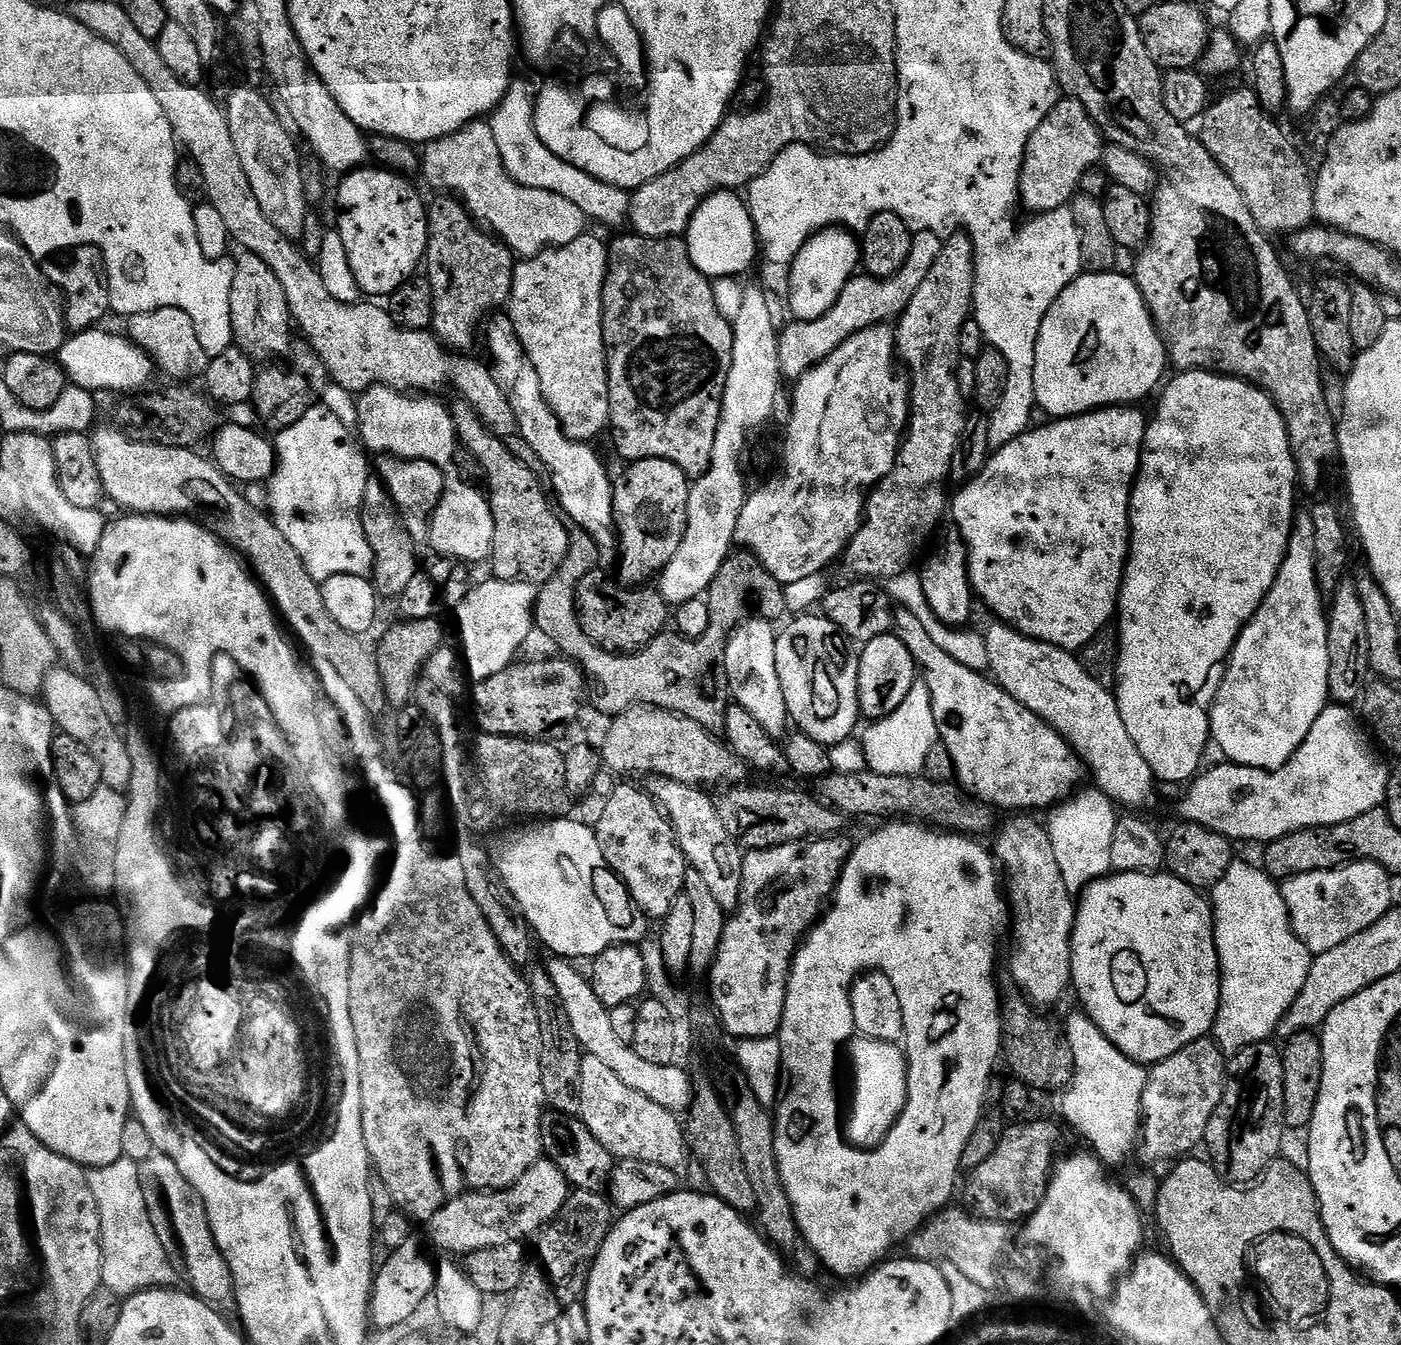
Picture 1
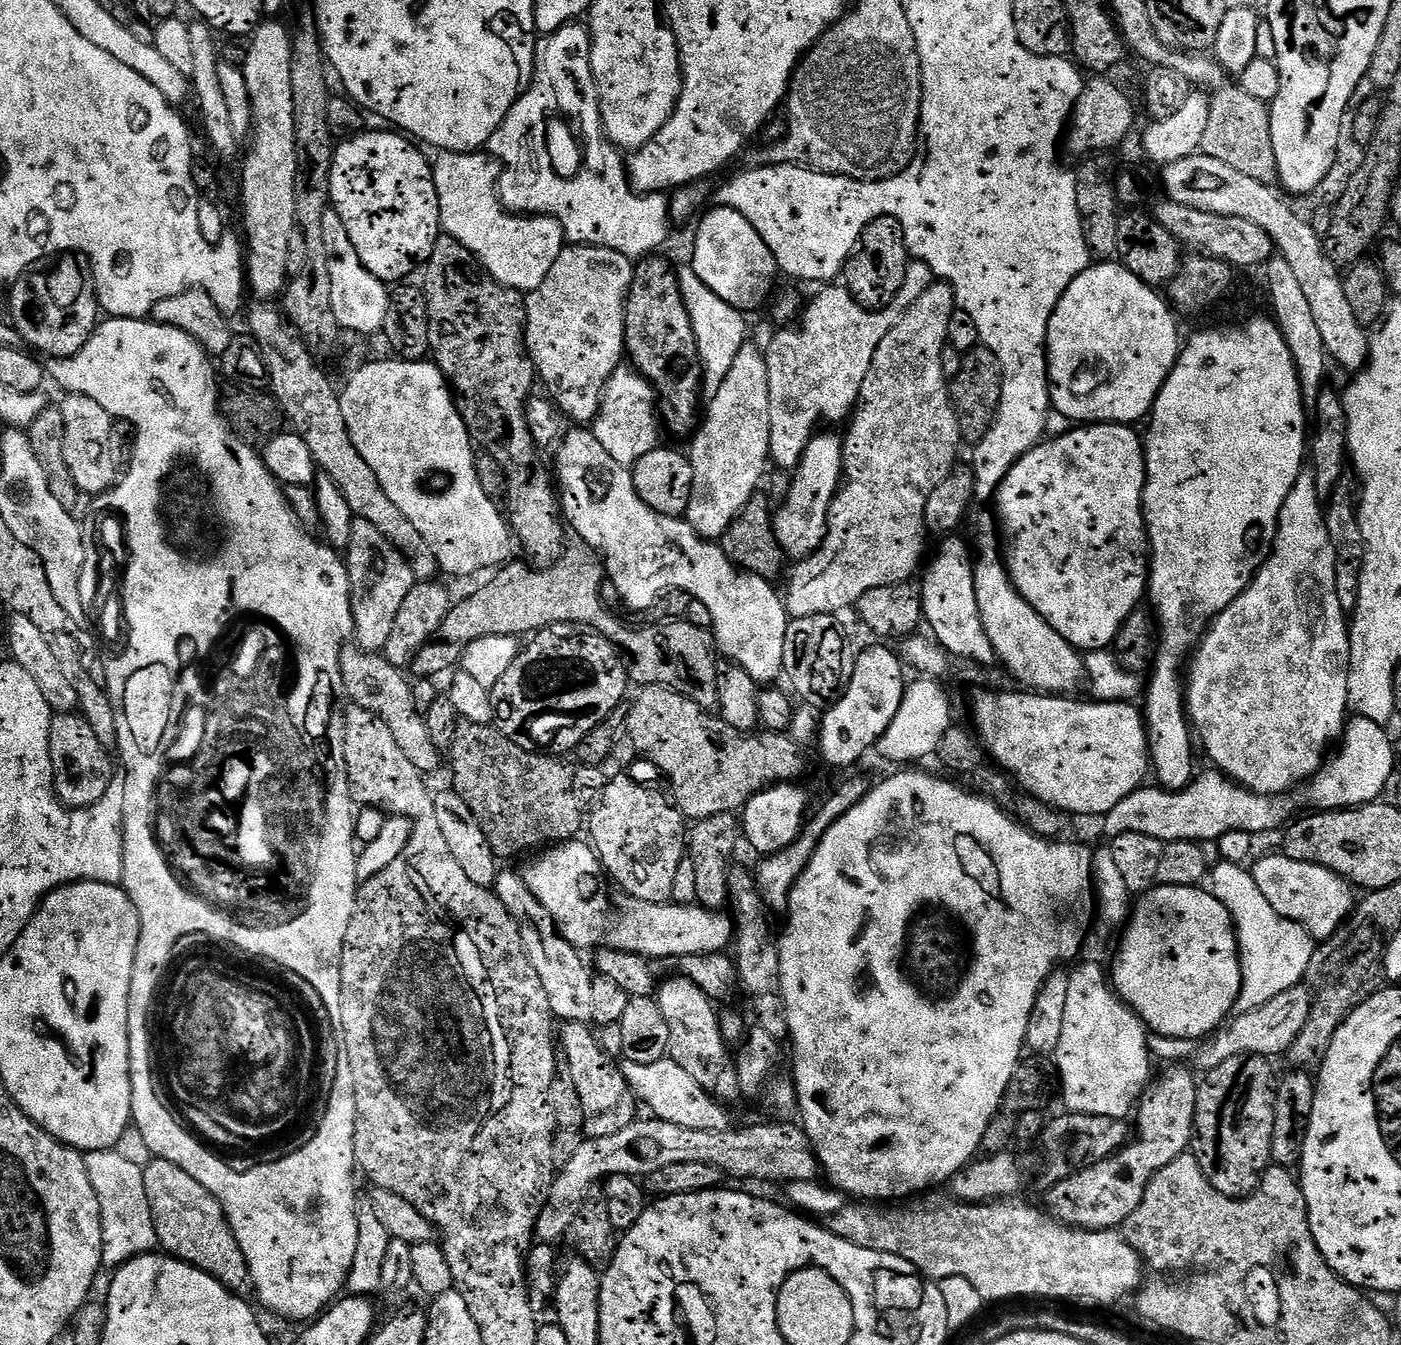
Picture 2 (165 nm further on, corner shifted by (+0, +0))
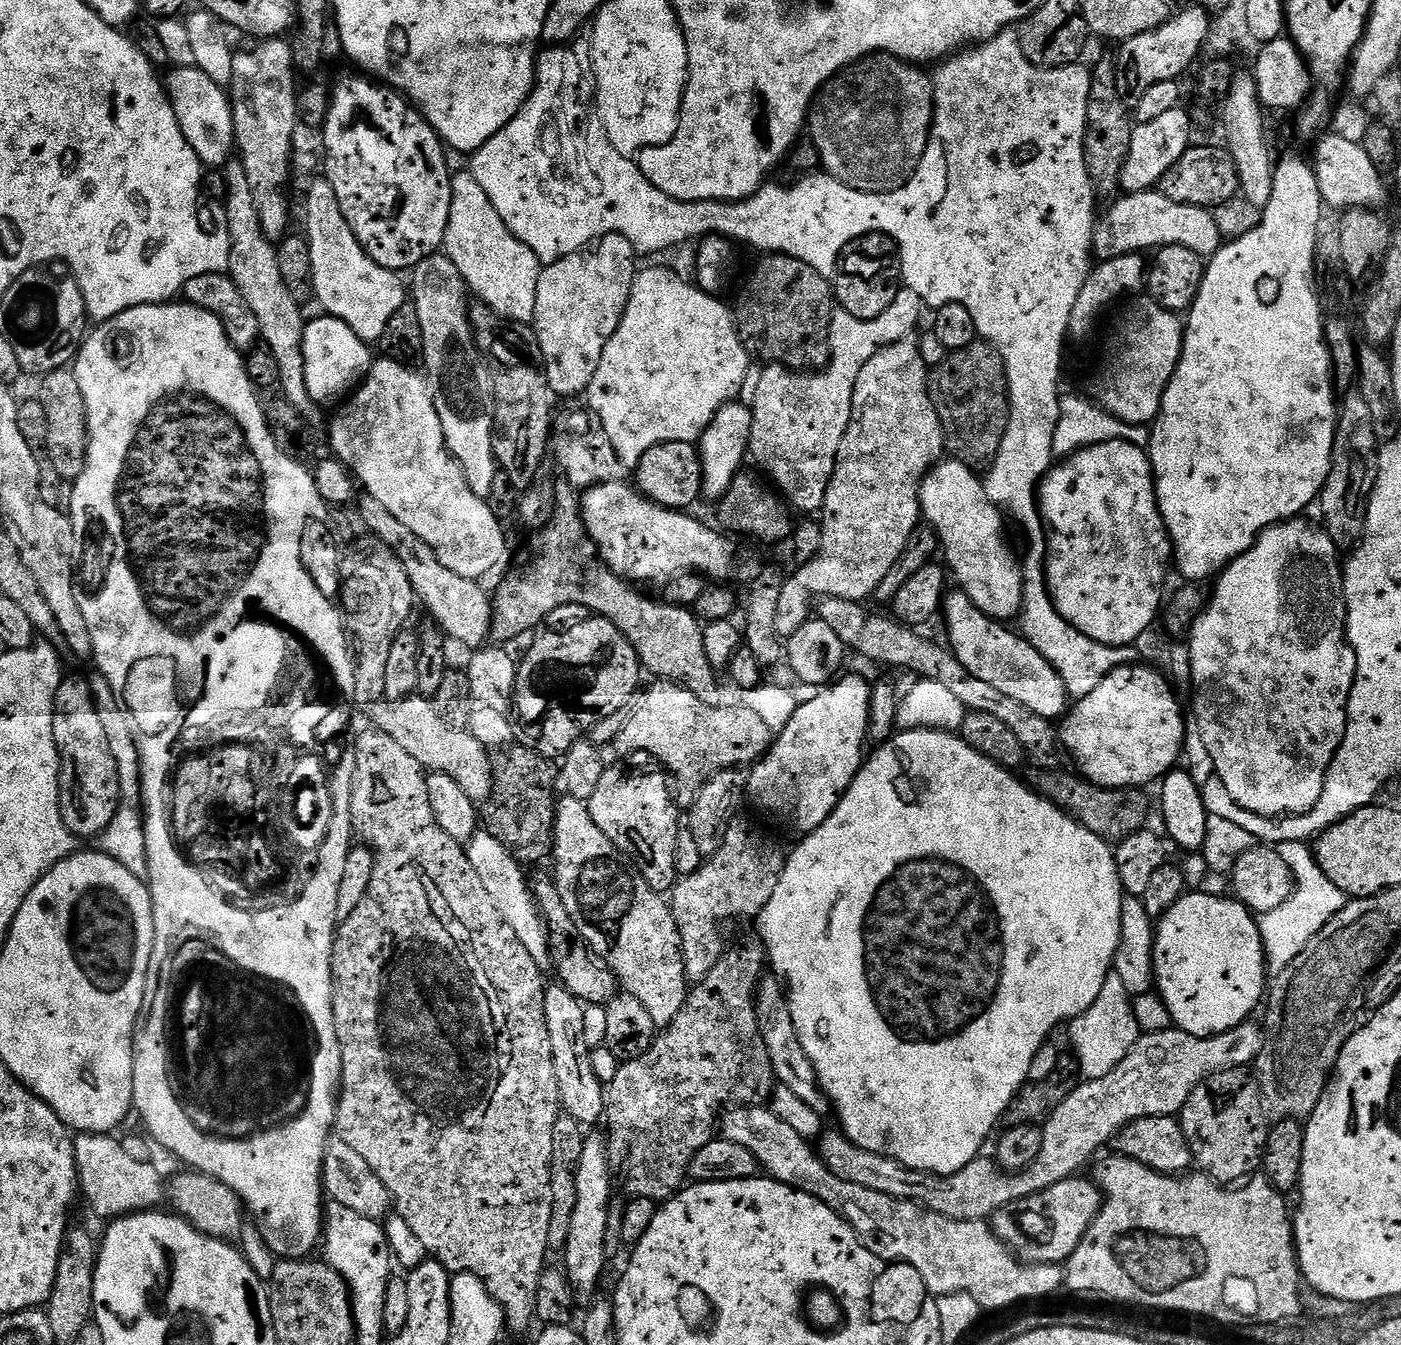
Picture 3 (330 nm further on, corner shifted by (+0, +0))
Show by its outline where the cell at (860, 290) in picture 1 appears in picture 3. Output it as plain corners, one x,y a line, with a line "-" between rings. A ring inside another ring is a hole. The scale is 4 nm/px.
901,287
893,305
872,321
854,318
843,310
833,311
832,359
825,368
807,372
785,368
783,364
765,367
756,384
756,397
750,401
753,418
750,456
768,471
767,479
797,513
819,513
824,507
830,478
836,469
836,455
852,421
854,386
858,386
862,366
866,366
878,350
909,339
923,312
926,305
921,296

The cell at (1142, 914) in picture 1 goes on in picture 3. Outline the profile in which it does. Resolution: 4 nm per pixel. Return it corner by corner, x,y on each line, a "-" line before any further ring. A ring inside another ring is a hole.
1192,892
1170,906
1168,913
1155,925
1156,944
1152,961
1156,967
1155,987
1172,1015
1171,1023
1186,1034
1217,1036
1245,1023
1266,996
1266,961
1257,917
1235,898
1211,896
1208,892

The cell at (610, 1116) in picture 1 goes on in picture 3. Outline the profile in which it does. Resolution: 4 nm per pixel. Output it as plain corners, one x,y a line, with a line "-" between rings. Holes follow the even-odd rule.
553,982
544,989
544,1009
563,1111
582,1126
603,1121
606,1116
606,1088
595,1076
591,1065
591,1051
586,1046
586,1038
582,1032
585,1005
574,994
570,994
570,990
566,990
563,984

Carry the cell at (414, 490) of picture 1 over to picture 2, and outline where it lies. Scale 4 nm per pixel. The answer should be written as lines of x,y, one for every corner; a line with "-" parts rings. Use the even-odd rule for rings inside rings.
353,519
350,530
350,542
346,549
346,567
352,574
364,572
360,585
357,583
354,588
352,616
356,623
355,643
363,652
383,653
386,642
390,638
390,630
394,626
394,618
398,618
398,609
402,607
402,602
406,602
406,594
410,594
410,590
418,583
414,570
408,564
408,559
385,536
378,534
378,530
374,530
374,526
370,526
370,522
357,519

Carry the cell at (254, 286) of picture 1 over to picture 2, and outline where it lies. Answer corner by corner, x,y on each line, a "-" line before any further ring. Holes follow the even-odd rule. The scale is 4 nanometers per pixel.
268,18
263,21
251,33
250,39
247,41
248,53
244,56
242,67
244,69
244,77
246,78
246,90
250,90
250,102
252,103
252,127
254,131
251,133
252,149
248,152
248,157
244,160
244,182
240,186
241,192
244,194
244,232
243,239
246,241
246,284
249,289
252,288
260,296
265,296
265,301
272,300
281,295
285,291
286,285
290,279
288,274
288,263
286,262
286,254
290,254
290,234
297,231
296,211
294,210
294,182
298,178
298,142
294,142
294,90
290,86
290,66
292,65
292,40
293,33
284,29
280,25
281,21
276,18

